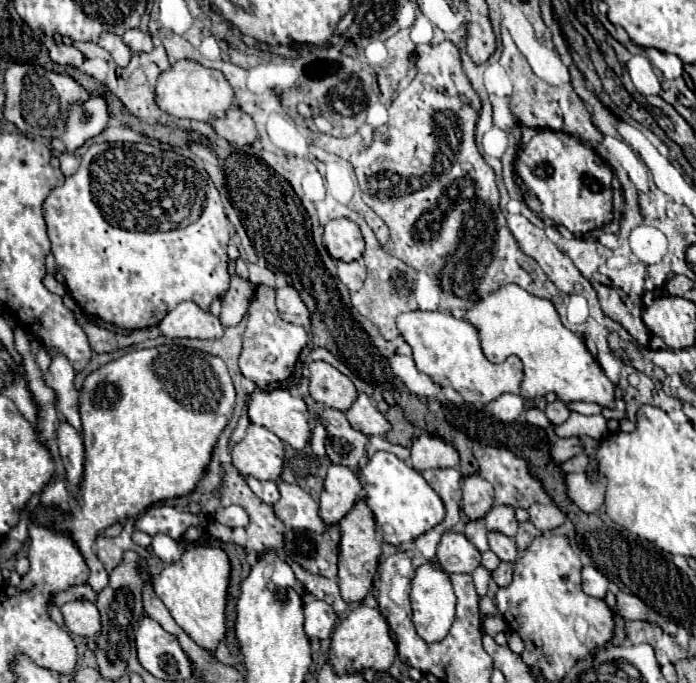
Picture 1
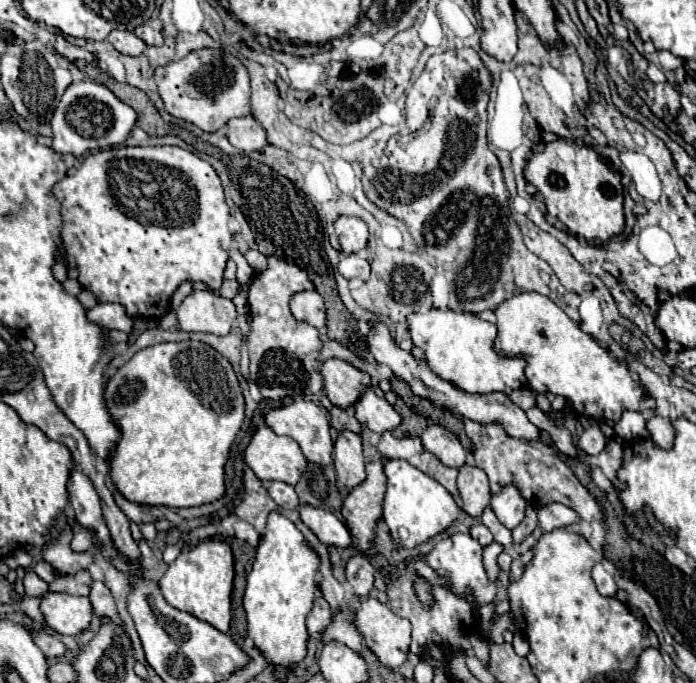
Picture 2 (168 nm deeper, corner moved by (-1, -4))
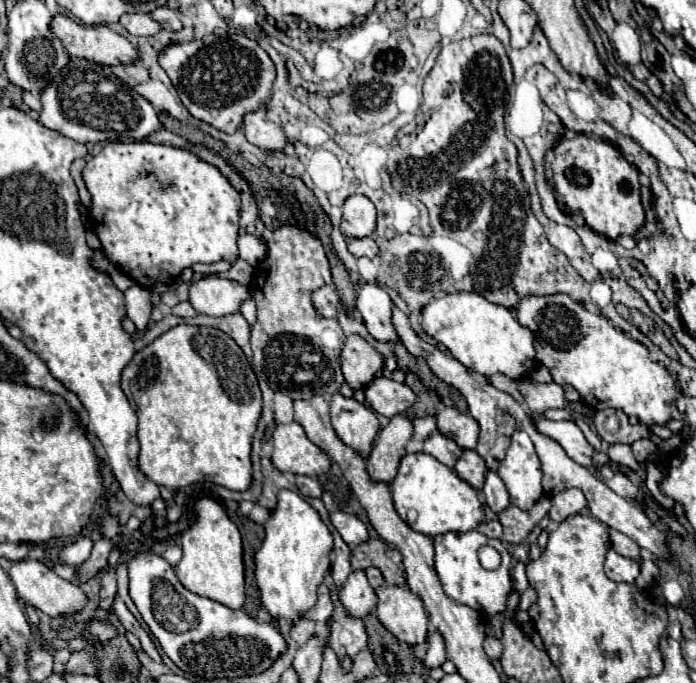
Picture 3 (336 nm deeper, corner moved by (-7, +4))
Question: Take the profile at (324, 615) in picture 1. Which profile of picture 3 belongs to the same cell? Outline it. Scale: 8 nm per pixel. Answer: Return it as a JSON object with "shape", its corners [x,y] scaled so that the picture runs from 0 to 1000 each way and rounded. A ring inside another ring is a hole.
{"shape":[[[461,857],[461,859],[458,859],[458,877],[455,877],[455,883],[438,898],[438,903],[450,906],[453,912],[467,912],[467,909],[473,909],[476,898],[478,898],[478,883],[476,883],[476,874],[473,874],[473,862],[470,862],[470,857]]]}

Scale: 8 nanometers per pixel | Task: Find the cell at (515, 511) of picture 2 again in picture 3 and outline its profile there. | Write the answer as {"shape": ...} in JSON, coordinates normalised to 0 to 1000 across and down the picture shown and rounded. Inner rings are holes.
{"shape":[[[743,628],[734,637],[734,652],[714,693],[726,704],[728,719],[734,725],[734,736],[740,742],[760,748],[769,734],[780,728],[777,678],[754,631]]]}

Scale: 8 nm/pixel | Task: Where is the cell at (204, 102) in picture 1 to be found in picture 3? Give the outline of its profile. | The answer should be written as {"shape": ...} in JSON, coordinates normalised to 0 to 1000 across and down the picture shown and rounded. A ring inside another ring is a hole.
{"shape":[[[297,51],[292,60],[251,63],[228,78],[228,95],[249,119],[269,163],[320,195],[338,195],[352,165],[375,160],[395,119],[395,95],[369,60],[346,51]]]}

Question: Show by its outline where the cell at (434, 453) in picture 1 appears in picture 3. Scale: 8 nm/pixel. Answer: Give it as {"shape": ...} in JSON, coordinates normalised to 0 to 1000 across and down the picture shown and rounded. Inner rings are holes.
{"shape":[[[634,596],[628,602],[628,625],[636,637],[645,637],[665,657],[682,657],[688,643],[688,619],[654,596]]]}

